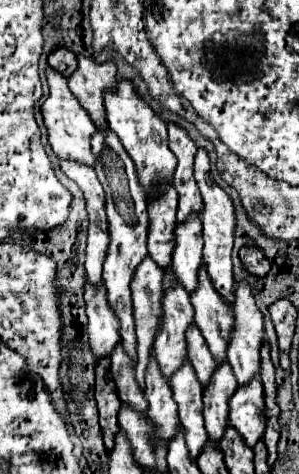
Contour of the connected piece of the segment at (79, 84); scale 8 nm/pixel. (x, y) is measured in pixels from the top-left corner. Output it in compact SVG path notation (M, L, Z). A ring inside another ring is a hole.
M79 56L79 68L69 76L69 90L75 94L79 104L89 112L91 120L99 130L107 130L105 122L105 104L103 94L105 90L113 92L117 86L115 64L105 62L97 64L85 56Z

